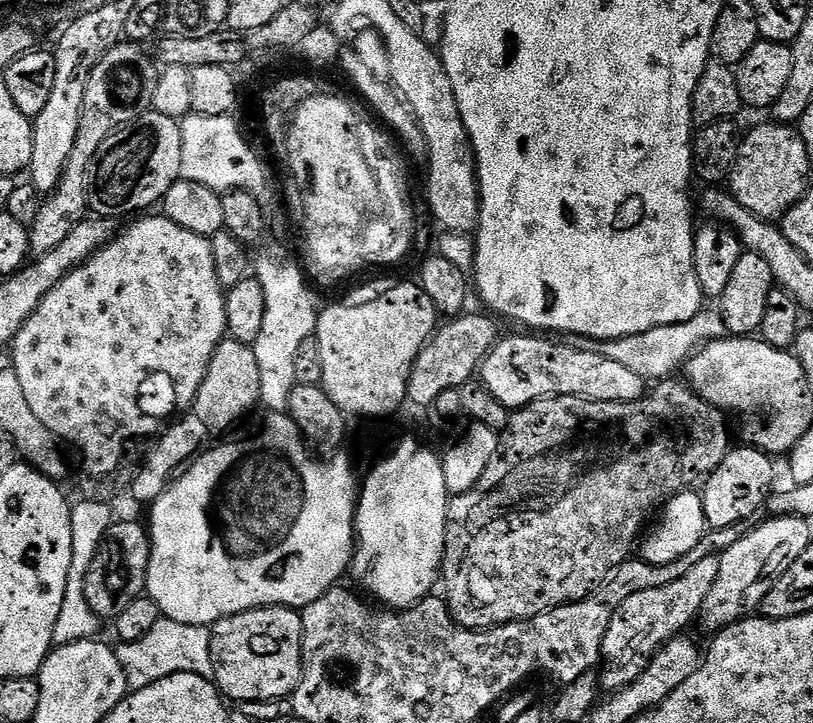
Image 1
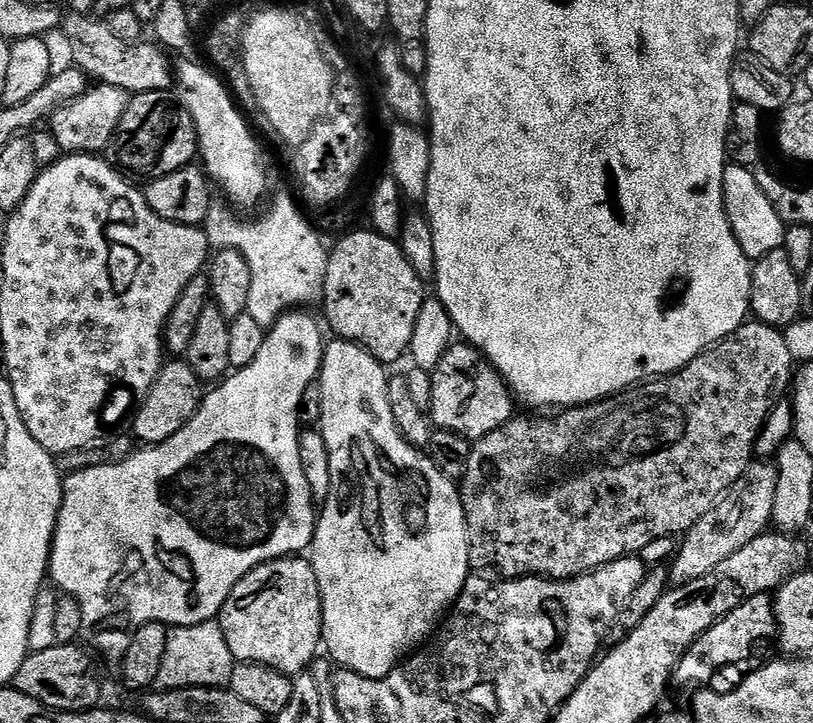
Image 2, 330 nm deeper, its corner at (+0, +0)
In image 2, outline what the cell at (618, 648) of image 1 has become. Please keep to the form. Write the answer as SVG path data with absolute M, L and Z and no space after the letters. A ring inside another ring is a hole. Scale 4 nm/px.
M753 463L749 466L743 476L728 489L716 508L710 510L710 514L702 517L693 528L688 529L676 561L670 564L673 585L688 584L692 580L710 574L710 570L714 570L714 566L722 566L722 562L726 562L730 554L738 554L742 546L764 535L772 524L776 497L776 468L771 463L768 464Z

